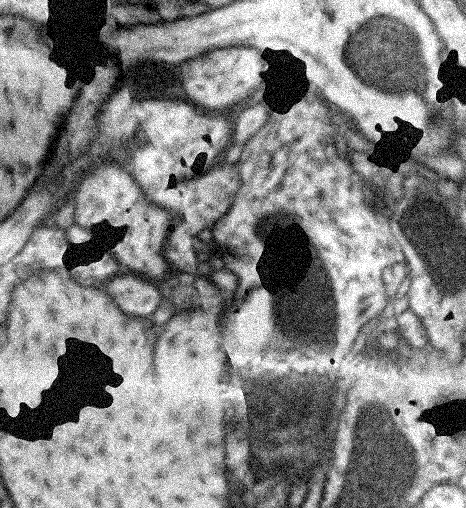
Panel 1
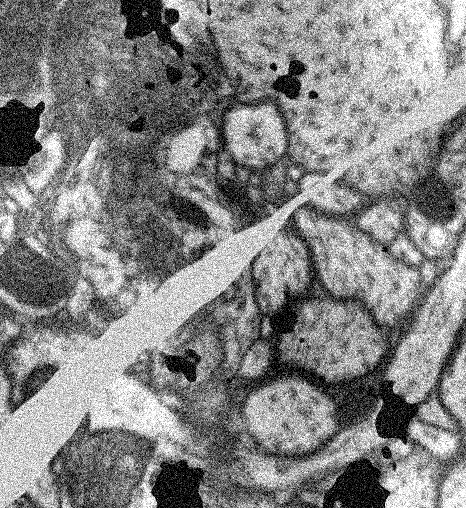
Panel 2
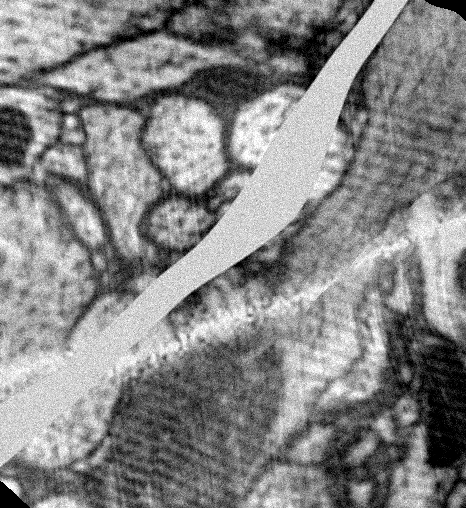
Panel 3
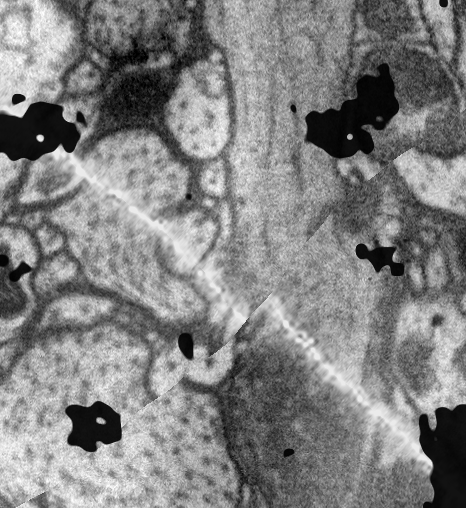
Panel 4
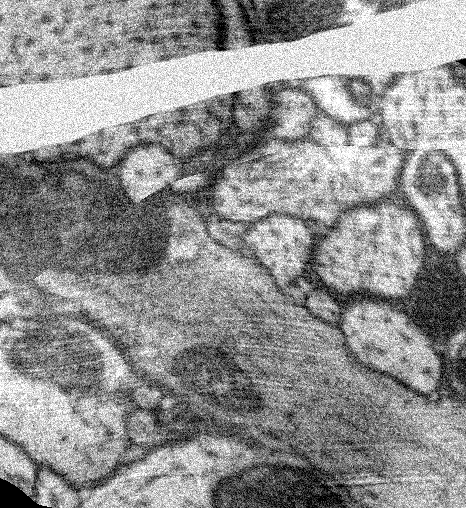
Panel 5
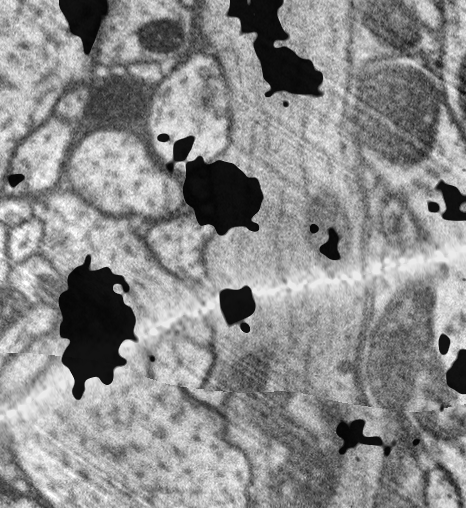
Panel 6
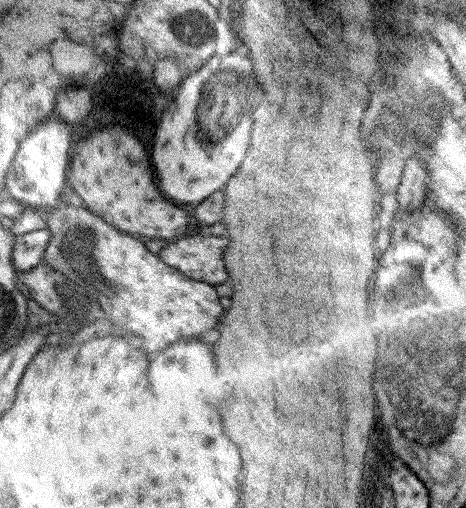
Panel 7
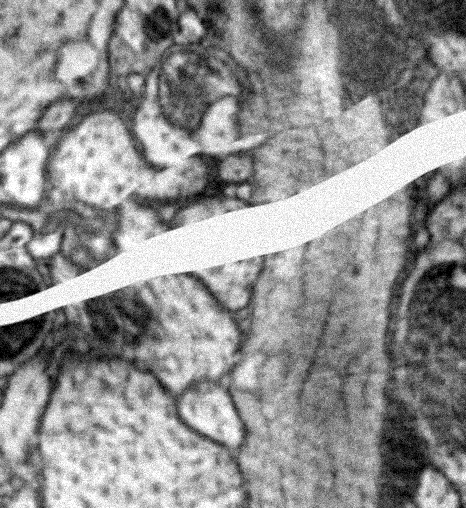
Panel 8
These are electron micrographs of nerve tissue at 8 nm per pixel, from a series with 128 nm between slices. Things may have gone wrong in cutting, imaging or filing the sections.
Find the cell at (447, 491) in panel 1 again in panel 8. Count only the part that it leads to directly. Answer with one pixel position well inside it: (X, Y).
(439, 502)

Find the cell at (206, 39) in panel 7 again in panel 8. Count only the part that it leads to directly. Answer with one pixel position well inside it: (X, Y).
(151, 22)

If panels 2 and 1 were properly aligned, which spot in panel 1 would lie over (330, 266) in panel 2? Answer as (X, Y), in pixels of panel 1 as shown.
(148, 239)

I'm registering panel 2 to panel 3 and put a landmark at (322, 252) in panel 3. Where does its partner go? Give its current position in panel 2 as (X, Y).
(204, 351)

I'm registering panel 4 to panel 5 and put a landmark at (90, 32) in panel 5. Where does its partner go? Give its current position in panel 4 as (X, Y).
(144, 448)

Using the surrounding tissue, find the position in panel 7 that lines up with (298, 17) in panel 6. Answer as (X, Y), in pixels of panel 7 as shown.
(323, 28)

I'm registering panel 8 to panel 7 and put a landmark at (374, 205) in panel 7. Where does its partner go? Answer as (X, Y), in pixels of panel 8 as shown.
(419, 211)

